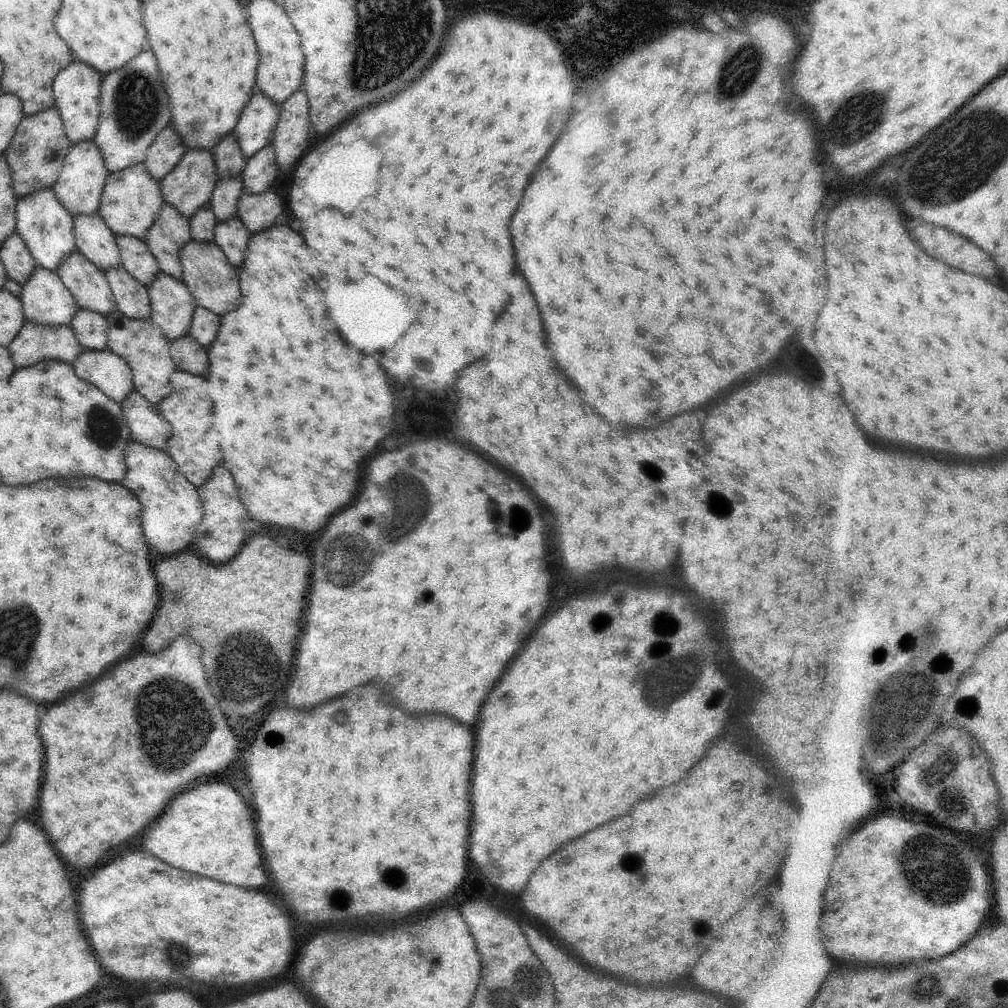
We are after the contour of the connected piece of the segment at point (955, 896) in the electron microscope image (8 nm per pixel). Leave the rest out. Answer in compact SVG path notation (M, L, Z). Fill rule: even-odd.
M899 814L896 816L880 816L874 820L868 820L856 834L852 834L852 838L848 838L842 846L840 846L840 854L834 860L832 866L832 874L828 878L828 886L826 886L826 894L824 894L824 912L822 912L822 924L820 928L824 933L824 944L830 944L828 954L834 960L848 960L846 964L862 964L862 966L900 966L906 962L914 962L914 960L944 960L950 954L954 954L959 948L966 946L979 932L980 926L984 924L992 900L994 900L994 884L992 874L988 874L984 870L984 864L978 860L978 856L972 852L970 844L966 844L960 839L958 834L952 832L950 828L940 828L940 825L934 823L914 822L903 818Z

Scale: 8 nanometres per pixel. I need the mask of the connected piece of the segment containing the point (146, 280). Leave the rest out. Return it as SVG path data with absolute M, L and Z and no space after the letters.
M116 234L114 238L118 244L120 258L122 258L122 267L145 287L150 286L150 282L154 282L154 278L158 276L160 268L148 250L148 245L140 238L134 238L134 236Z

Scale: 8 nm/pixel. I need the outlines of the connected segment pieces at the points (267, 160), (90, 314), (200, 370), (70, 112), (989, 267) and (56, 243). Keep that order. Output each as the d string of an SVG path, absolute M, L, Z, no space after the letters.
M270 142L260 152L246 159L246 166L242 173L243 192L262 194L270 190L274 179L280 176L275 148L273 142Z
M78 308L70 324L78 342L85 350L104 350L107 348L109 326L106 317L102 314L94 312L94 310Z
M190 334L172 340L170 343L170 356L176 363L178 370L186 371L196 376L208 374L207 349L198 344L198 341Z
M74 60L60 70L53 82L55 106L60 112L64 132L71 144L78 144L84 140L92 140L96 134L101 113L100 95L103 76L92 66L80 60Z
M920 224L918 228L912 230L910 236L918 240L922 250L930 252L932 256L940 258L952 268L978 274L984 278L990 278L998 272L996 262L992 260L990 254L986 254L978 246L972 246L972 242L960 238L958 234L944 230L944 227Z
M44 188L24 198L17 198L16 230L26 242L37 266L56 273L60 262L77 250L72 228L74 228L73 216L60 204L53 188Z

